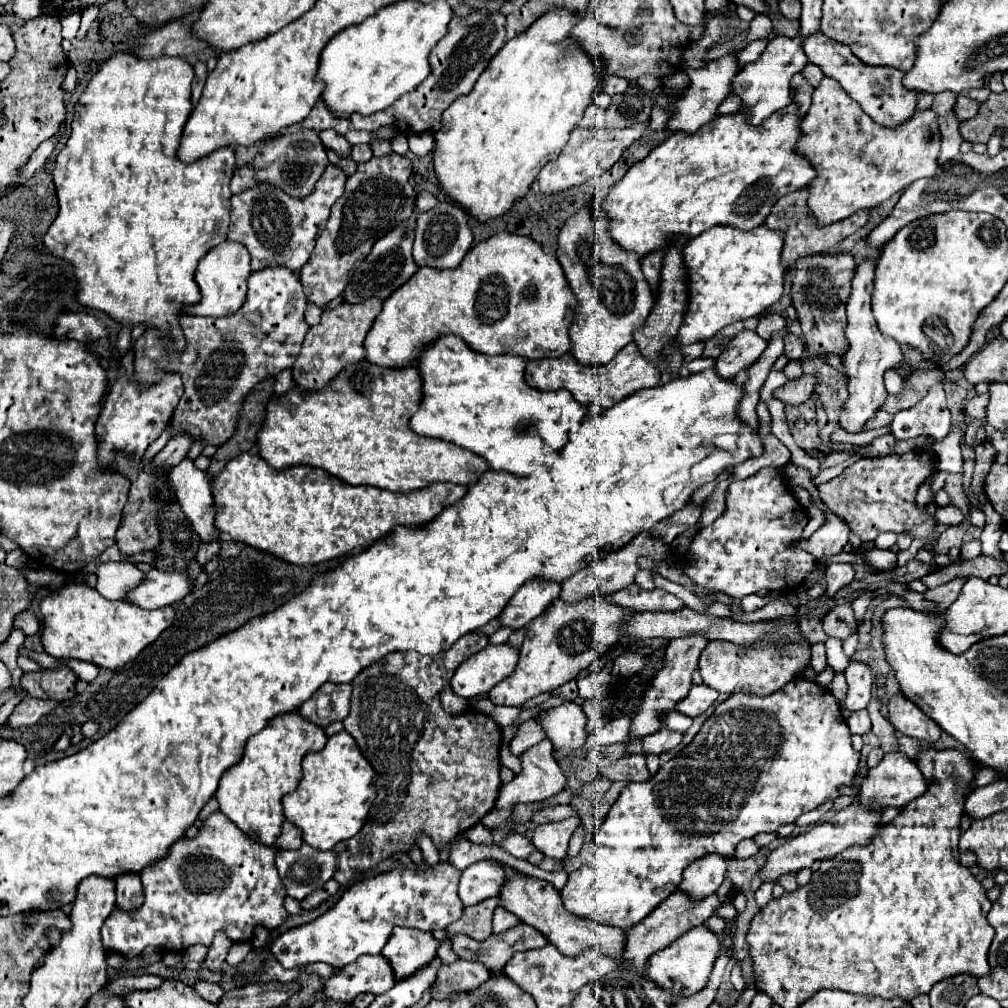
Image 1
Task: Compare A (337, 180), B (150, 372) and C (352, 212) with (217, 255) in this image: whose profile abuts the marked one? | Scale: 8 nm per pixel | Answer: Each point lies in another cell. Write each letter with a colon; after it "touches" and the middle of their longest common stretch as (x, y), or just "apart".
A: touches (245, 248)
B: touches (230, 314)
C: apart

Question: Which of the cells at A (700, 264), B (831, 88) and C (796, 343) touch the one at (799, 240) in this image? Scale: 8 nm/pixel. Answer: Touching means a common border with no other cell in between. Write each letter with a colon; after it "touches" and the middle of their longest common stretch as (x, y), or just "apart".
A: touches (782, 244)
B: touches (830, 224)
C: apart

